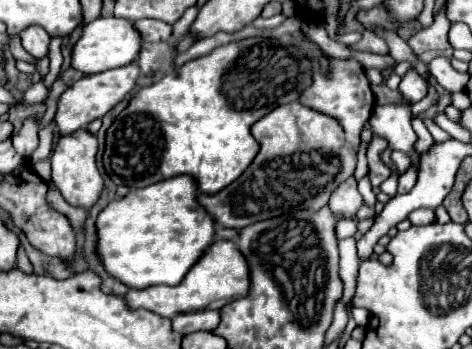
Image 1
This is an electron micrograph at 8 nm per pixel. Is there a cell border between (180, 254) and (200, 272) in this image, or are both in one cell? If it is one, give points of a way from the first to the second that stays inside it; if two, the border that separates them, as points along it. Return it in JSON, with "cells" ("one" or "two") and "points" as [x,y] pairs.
{"cells":"two","points":[[139,290],[149,288],[150,286],[177,286],[180,284],[190,271],[190,268],[206,251],[206,248],[213,242],[213,239],[216,238]]}

